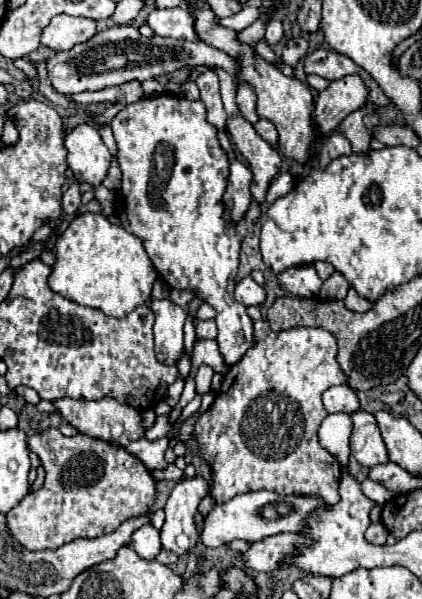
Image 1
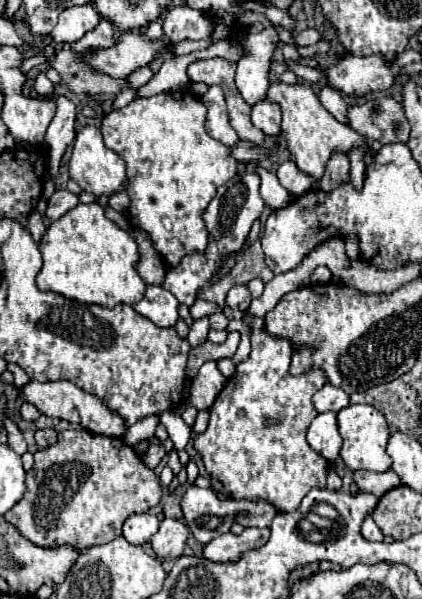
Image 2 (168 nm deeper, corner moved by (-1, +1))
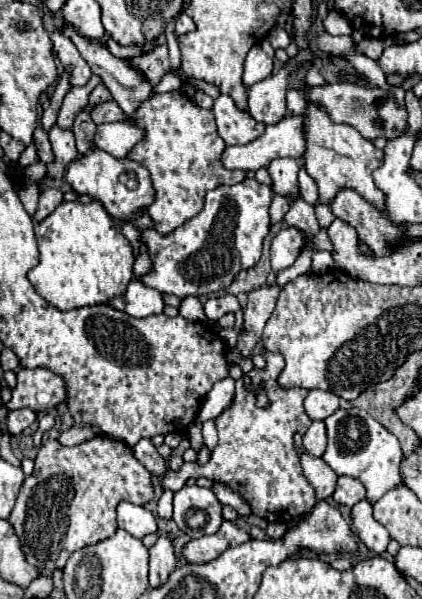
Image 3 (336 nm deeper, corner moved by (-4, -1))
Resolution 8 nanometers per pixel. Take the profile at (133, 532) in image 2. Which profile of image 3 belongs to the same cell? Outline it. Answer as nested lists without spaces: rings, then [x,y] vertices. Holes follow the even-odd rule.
[[[121,502],[117,506],[117,526],[127,530],[135,538],[143,538],[147,534],[157,532],[157,522],[151,512],[147,512],[143,506]]]

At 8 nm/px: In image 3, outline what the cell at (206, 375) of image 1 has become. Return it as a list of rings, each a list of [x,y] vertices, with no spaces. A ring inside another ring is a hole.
[[[213,420],[203,422],[203,442],[209,450],[213,450],[217,446],[217,428],[215,428]]]

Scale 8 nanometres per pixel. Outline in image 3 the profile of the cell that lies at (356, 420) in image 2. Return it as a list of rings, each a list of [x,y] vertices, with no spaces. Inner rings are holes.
[[[339,408],[331,416],[327,416],[323,422],[327,428],[327,448],[321,458],[335,474],[361,480],[361,484],[367,490],[365,500],[369,504],[375,504],[385,492],[403,484],[399,474],[399,464],[403,460],[399,440],[375,418],[371,418],[365,410]]]

